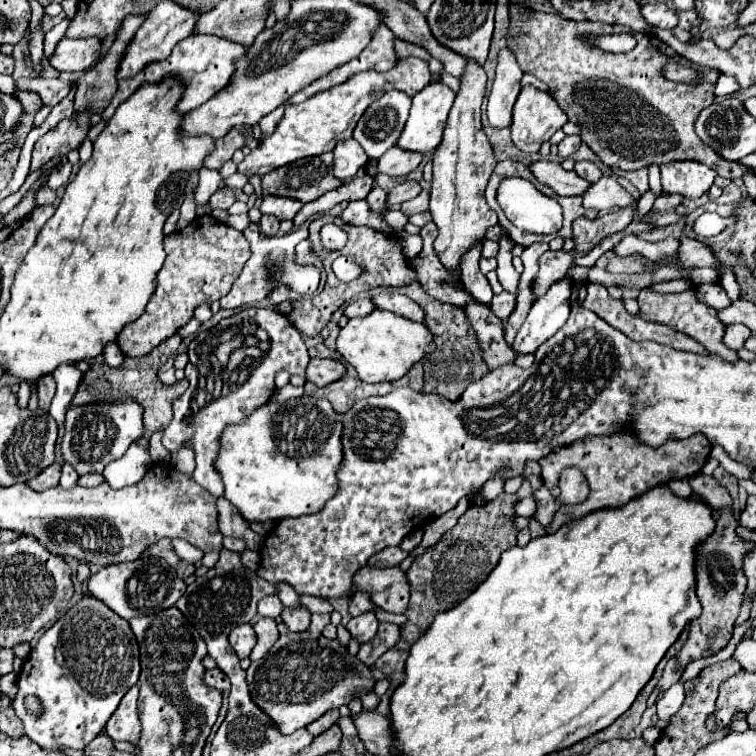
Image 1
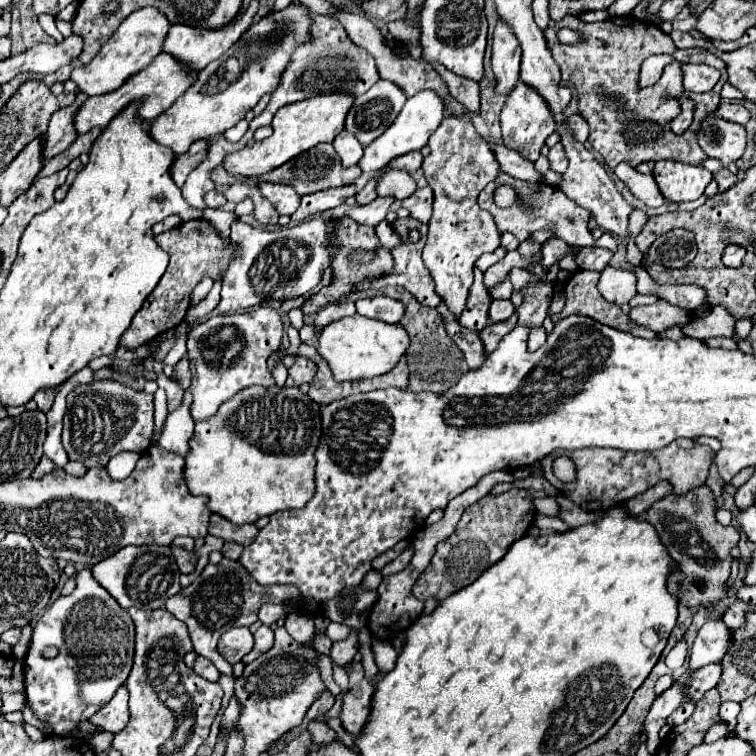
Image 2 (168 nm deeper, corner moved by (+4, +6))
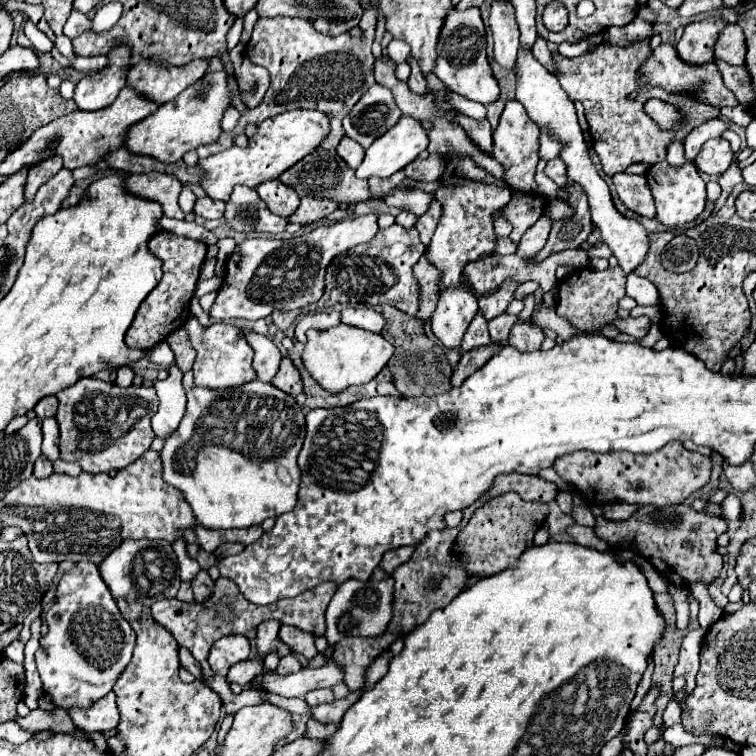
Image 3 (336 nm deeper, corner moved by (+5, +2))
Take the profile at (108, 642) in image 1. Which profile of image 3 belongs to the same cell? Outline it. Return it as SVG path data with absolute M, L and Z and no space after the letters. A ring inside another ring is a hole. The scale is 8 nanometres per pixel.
M90 561L76 563L68 573L64 573L64 577L58 583L56 597L58 597L56 603L44 613L48 633L40 637L40 649L36 651L36 667L42 679L42 689L46 695L52 697L52 703L64 711L88 709L90 705L94 705L94 701L102 699L106 693L112 691L116 679L120 677L120 673L124 671L124 667L132 657L136 635L130 623L122 617L116 601L112 599L106 583L98 573L98 567L92 565ZM74 593L90 593L90 595L78 599L74 609Z

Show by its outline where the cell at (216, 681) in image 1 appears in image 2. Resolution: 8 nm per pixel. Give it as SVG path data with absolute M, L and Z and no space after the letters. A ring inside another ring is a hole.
M197 657L197 659L195 659L193 671L195 671L199 677L209 679L209 681L217 681L217 679L219 679L219 671L211 665L211 661L205 661L205 657Z

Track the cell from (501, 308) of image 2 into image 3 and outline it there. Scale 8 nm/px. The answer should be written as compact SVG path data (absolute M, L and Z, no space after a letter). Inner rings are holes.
M502 313L494 319L488 321L488 329L490 329L490 337L494 343L508 343L508 333L510 333L510 327L514 325L518 317L516 315L510 315L510 313Z

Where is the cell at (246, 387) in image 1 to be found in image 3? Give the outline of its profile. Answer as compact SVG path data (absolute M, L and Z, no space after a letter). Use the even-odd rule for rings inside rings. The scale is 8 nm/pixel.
M190 317L184 327L188 331L192 347L198 353L194 367L192 367L194 383L198 387L228 389L228 387L238 387L256 379L256 371L252 367L254 351L238 327L228 325L228 323L214 323L214 325L202 327L196 317Z

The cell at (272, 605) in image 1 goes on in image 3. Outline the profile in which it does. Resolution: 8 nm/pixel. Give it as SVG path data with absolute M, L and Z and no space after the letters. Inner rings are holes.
M268 619L268 621L262 621L258 625L258 637L256 637L256 645L258 645L258 655L264 657L268 655L270 651L278 651L280 657L288 655L290 647L288 645L282 645L282 641L278 639L278 629L280 629L280 621L276 619Z

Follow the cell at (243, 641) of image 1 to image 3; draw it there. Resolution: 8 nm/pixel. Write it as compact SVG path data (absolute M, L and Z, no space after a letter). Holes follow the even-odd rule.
M228 635L212 645L208 661L216 675L226 677L228 669L238 661L248 659L248 655L250 655L250 641L244 635Z

